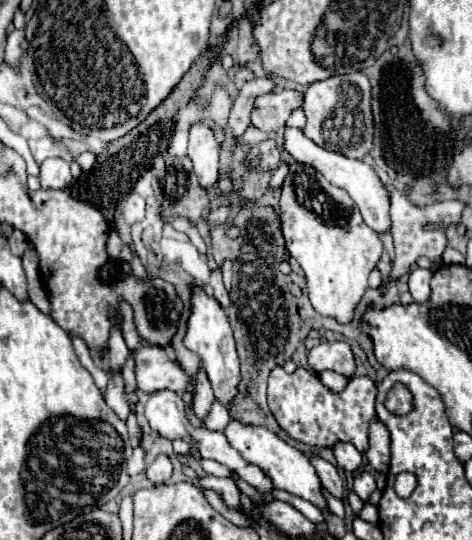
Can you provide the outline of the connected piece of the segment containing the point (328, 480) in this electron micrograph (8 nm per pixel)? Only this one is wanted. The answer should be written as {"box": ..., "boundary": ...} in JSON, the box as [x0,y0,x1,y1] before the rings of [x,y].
{"box":[309,457,345,499],"boundary":[[[311,457],[309,461],[315,465],[315,469],[317,469],[319,477],[321,477],[323,487],[325,487],[333,497],[345,499],[345,485],[343,485],[343,481],[341,481],[341,477],[339,477],[339,473],[337,473],[337,467],[331,465],[331,463],[327,463],[327,461],[321,459],[321,457]]]}

